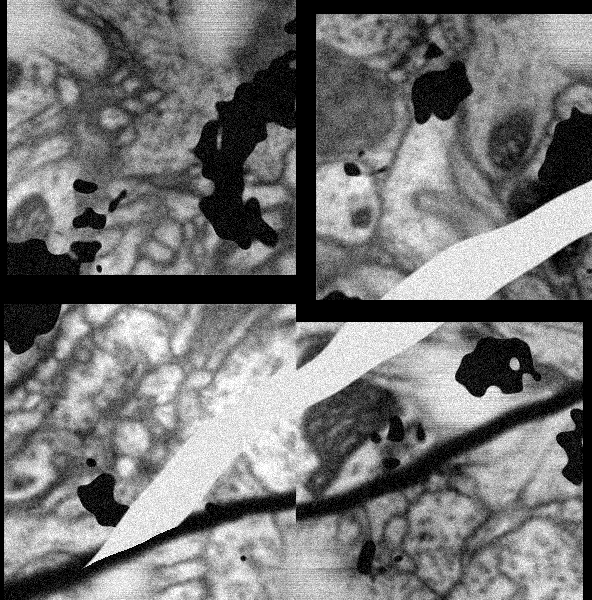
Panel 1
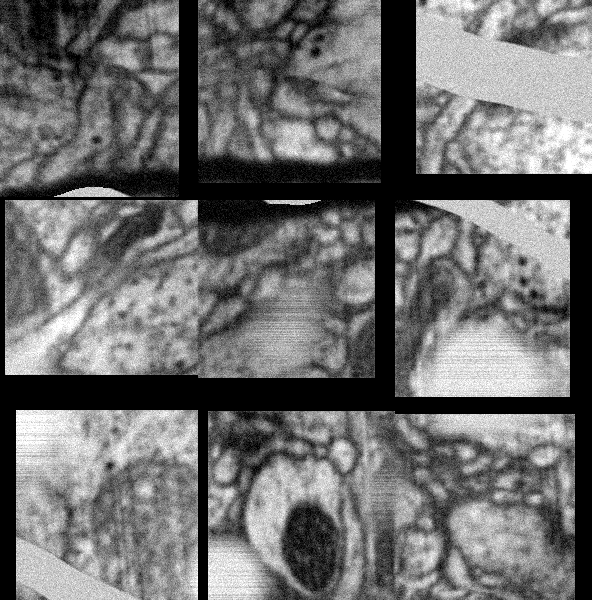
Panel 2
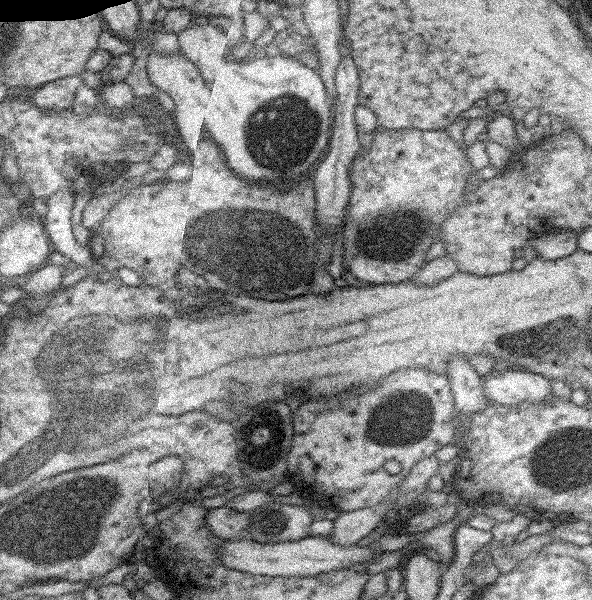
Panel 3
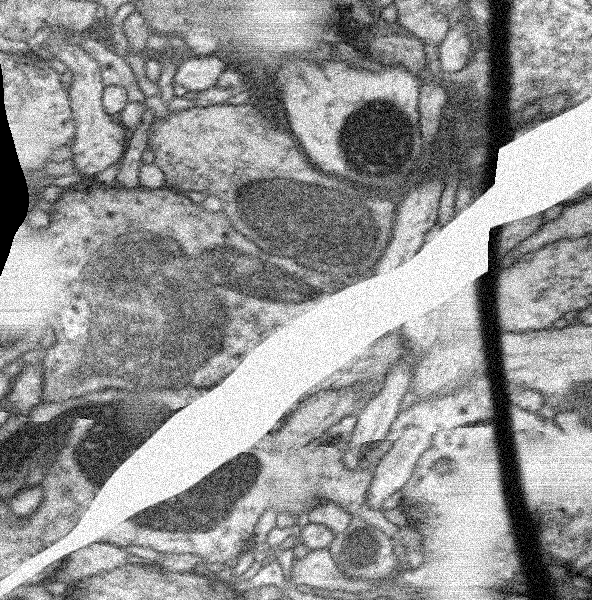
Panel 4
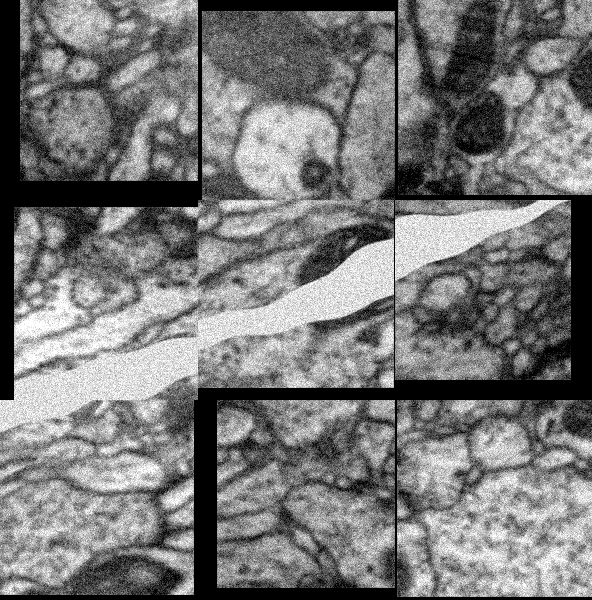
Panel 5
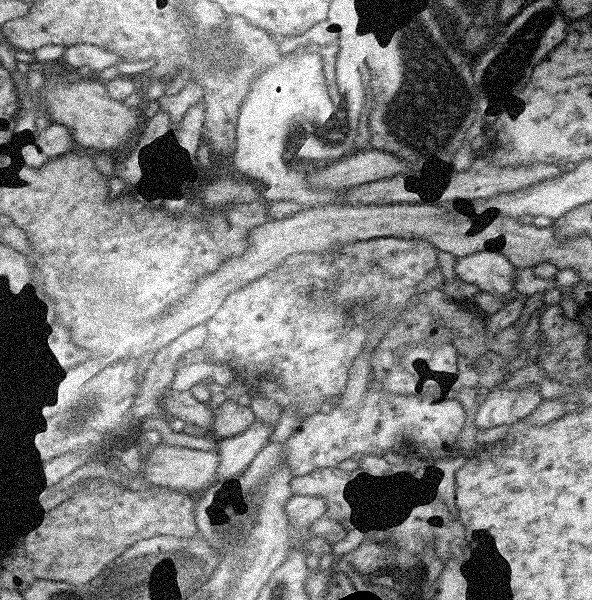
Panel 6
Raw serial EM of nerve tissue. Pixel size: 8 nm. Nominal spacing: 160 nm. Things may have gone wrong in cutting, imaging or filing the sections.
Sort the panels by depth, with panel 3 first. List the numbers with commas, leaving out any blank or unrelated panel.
3, 4, 2, 6, 5, 1

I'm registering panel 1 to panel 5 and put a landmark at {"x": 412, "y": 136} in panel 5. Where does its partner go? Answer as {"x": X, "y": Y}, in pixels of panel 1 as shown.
{"x": 459, "y": 188}

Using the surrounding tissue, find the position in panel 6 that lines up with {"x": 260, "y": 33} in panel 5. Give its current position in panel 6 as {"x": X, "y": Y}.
{"x": 250, "y": 57}

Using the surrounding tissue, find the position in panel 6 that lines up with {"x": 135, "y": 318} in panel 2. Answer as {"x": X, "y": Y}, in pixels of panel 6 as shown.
{"x": 545, "y": 108}

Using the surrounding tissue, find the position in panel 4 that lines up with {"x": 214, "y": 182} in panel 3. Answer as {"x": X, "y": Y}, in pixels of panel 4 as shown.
{"x": 285, "y": 153}

